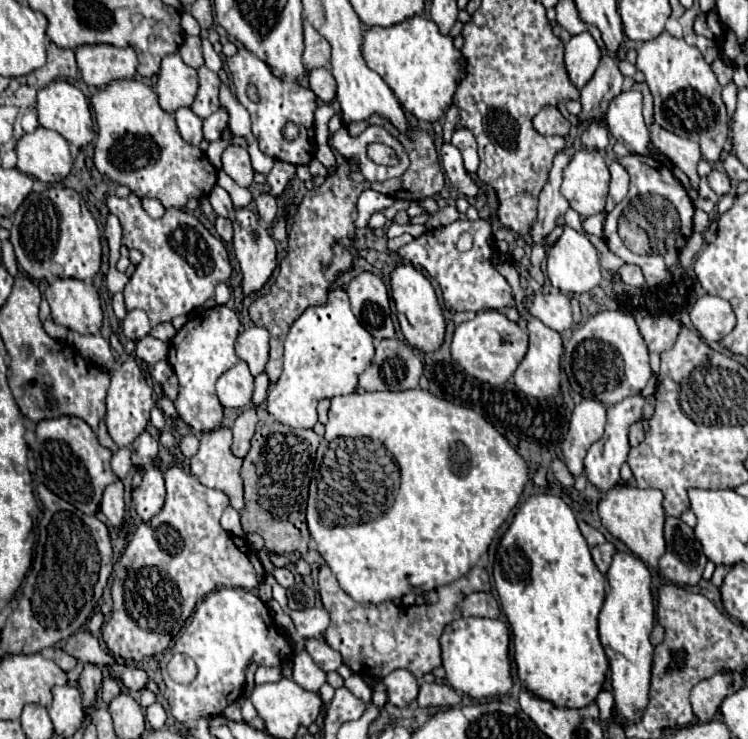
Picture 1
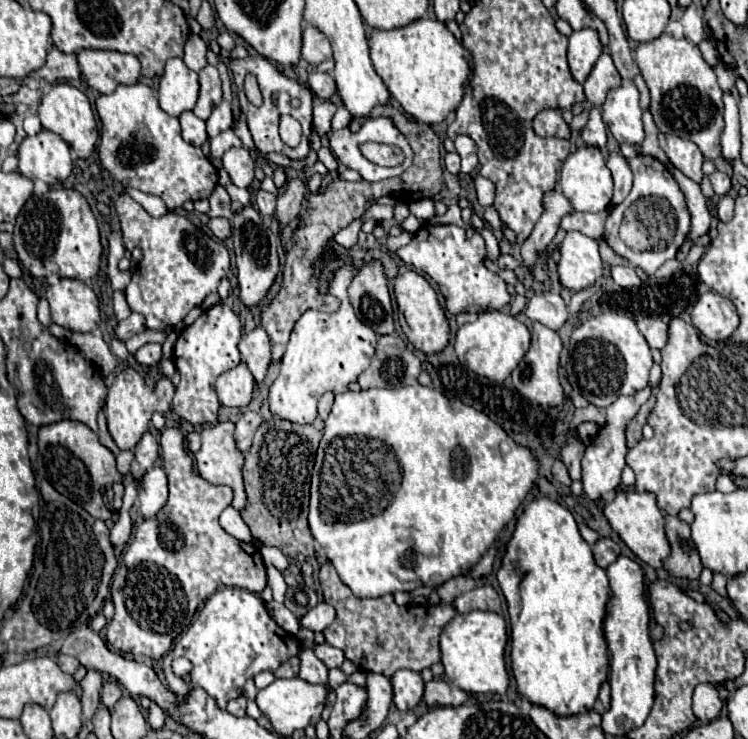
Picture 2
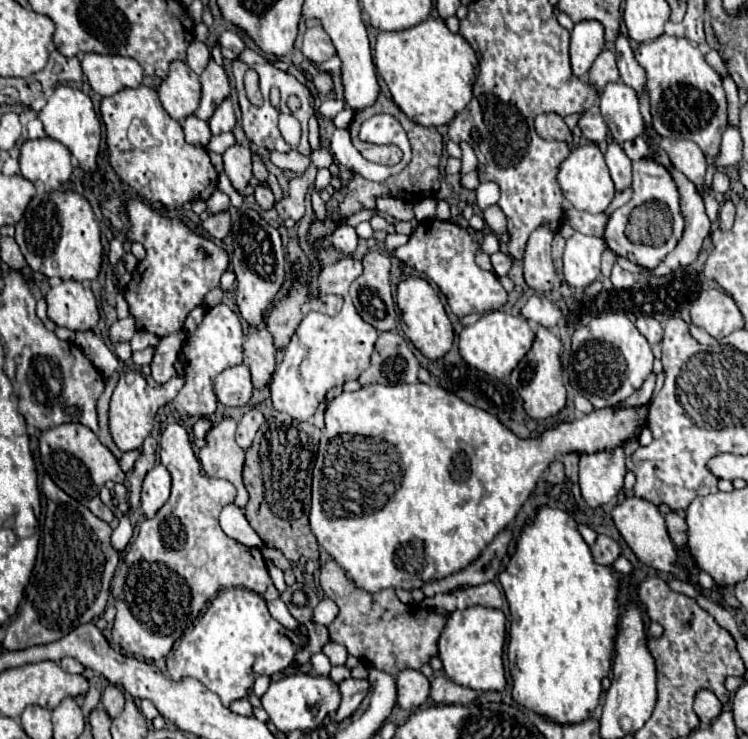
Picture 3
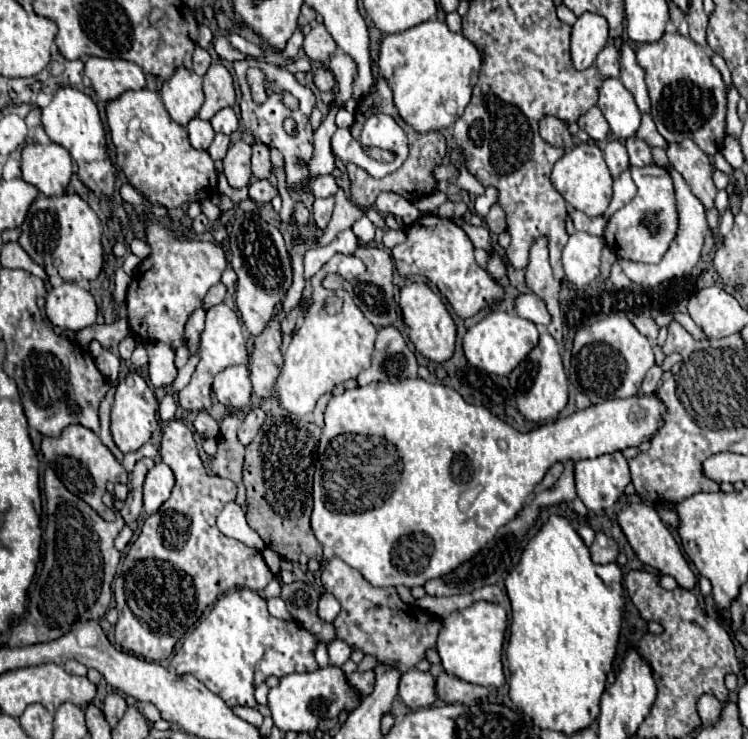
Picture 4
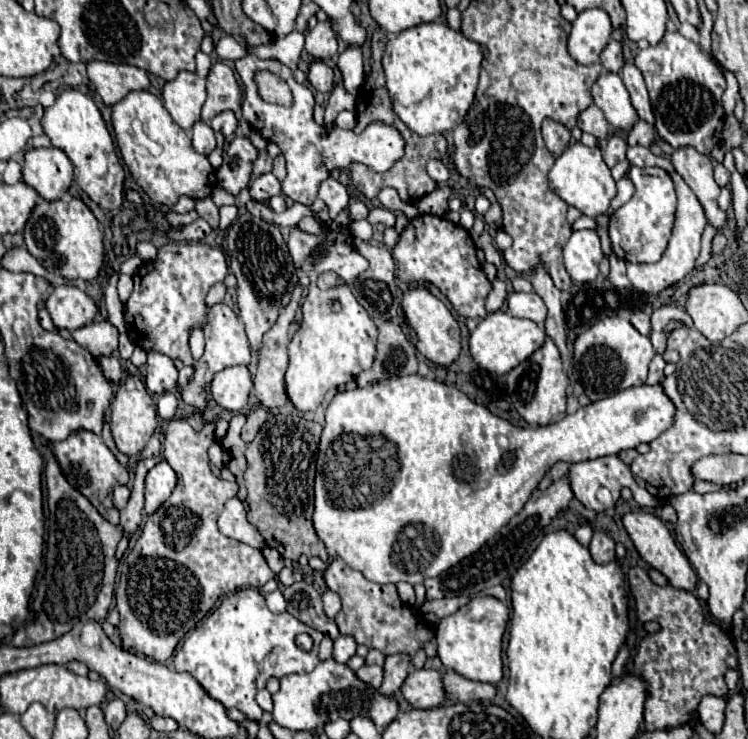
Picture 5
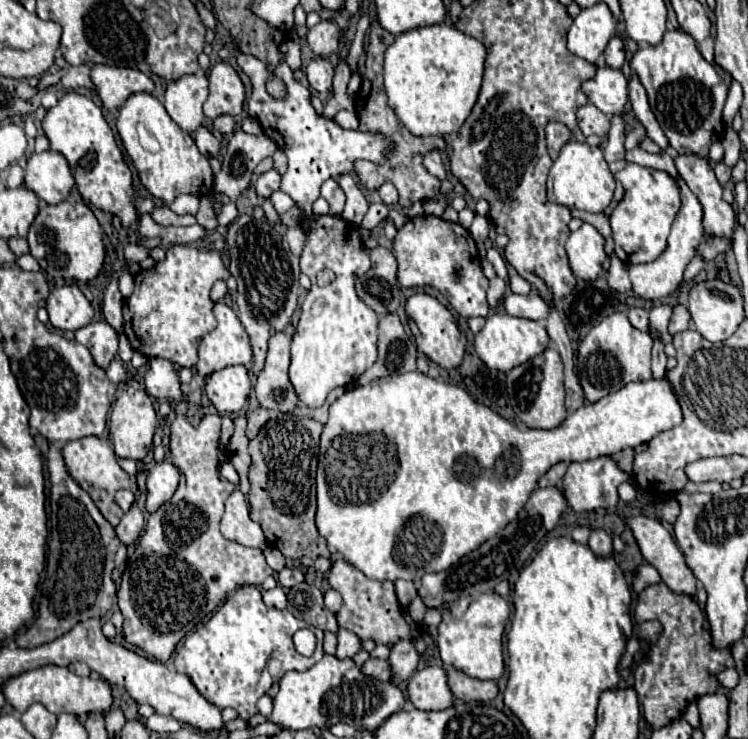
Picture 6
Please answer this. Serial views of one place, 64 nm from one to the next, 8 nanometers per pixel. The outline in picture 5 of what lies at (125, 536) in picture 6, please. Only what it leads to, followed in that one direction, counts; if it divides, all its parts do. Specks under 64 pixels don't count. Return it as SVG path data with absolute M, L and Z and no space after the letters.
M140 460L136 464L136 476L134 476L134 484L132 484L132 496L126 504L124 510L120 510L120 526L122 526L122 534L126 538L132 538L136 534L136 530L140 528L142 522L142 510L144 510L144 478L148 472L148 464L146 460Z

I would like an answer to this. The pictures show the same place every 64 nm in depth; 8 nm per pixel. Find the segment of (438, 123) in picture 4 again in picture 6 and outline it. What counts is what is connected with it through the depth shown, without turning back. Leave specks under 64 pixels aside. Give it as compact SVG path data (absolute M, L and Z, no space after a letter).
M434 24L400 34L386 50L384 86L388 106L414 136L448 136L462 128L482 86L486 48L452 24Z

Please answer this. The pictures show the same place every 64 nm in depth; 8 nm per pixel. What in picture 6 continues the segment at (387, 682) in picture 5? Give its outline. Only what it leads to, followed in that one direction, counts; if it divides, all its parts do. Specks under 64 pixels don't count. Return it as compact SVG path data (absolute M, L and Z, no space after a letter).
M402 638L392 646L390 652L390 664L392 664L392 672L394 672L394 682L404 682L408 680L418 666L418 652L416 646L410 638Z

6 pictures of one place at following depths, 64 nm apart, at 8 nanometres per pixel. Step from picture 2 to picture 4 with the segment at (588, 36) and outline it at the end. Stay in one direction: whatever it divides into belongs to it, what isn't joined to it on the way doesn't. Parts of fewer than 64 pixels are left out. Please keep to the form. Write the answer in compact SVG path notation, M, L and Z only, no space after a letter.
M582 14L572 26L570 54L576 70L586 70L596 62L598 52L608 42L606 18L600 14Z

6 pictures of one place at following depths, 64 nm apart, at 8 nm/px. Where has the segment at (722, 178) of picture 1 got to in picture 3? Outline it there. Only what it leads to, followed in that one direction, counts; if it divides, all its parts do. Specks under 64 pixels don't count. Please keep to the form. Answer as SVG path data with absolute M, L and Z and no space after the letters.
M716 172L714 174L714 182L712 182L712 190L726 194L728 188L730 188L730 178L726 174L722 174L722 172Z

